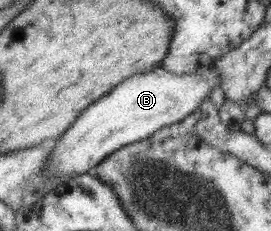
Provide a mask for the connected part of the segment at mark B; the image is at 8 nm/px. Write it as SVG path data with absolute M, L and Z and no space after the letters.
M213 63L200 65L190 75L172 75L169 71L156 66L152 71L140 73L117 83L106 95L87 105L76 116L76 119L57 137L53 148L48 152L46 170L43 179L52 179L53 175L69 175L69 173L89 173L113 151L126 144L137 142L158 131L159 127L176 123L185 118L191 111L197 109L198 104L208 98L208 92L214 85L219 86L219 77Z

